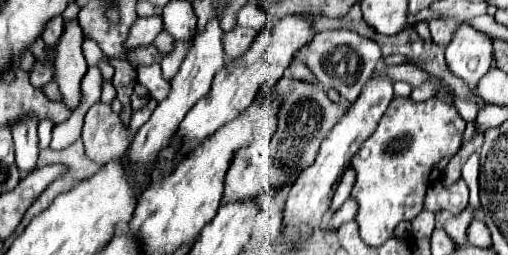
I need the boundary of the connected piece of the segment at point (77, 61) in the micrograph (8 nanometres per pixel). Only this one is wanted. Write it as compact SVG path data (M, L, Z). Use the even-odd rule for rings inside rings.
M68 21L64 23L64 33L60 37L60 41L56 43L56 61L54 61L54 81L58 83L58 89L62 93L62 103L74 111L78 107L78 103L82 101L82 91L80 91L80 81L86 75L86 61L82 55L82 45L84 35L82 35L82 27L78 25L78 21Z

